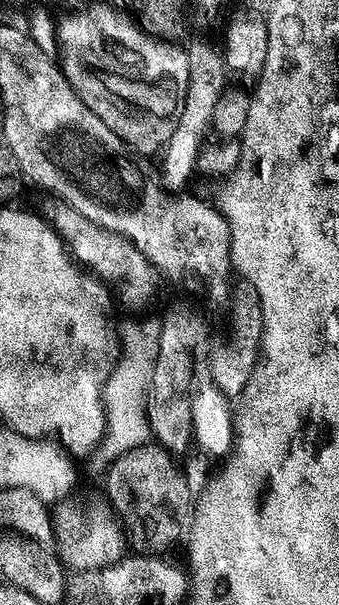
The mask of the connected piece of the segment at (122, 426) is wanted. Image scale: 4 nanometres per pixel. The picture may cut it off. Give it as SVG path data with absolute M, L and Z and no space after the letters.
M125 317L119 323L121 354L117 356L117 364L101 395L105 411L104 438L99 443L99 451L112 461L120 455L126 455L131 449L144 447L150 442L148 403L150 401L150 383L156 358L159 357L161 323L156 319L145 317Z

